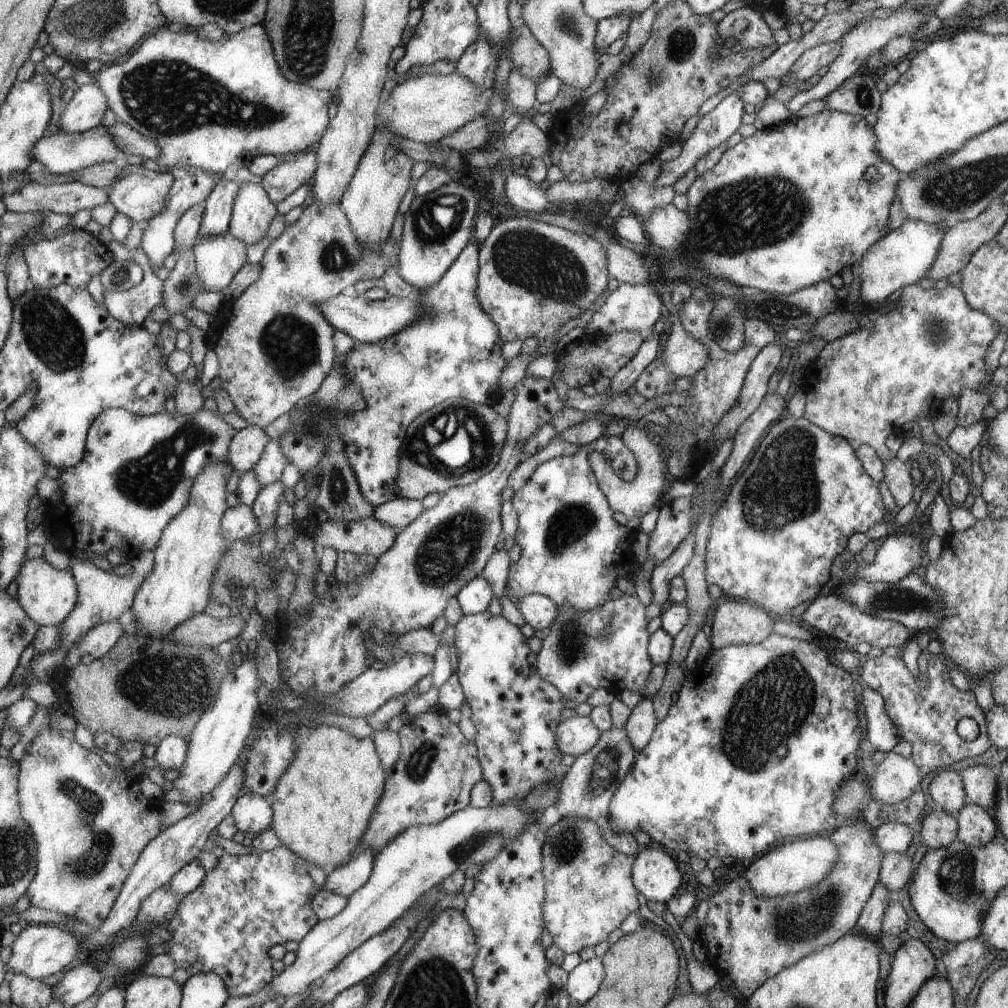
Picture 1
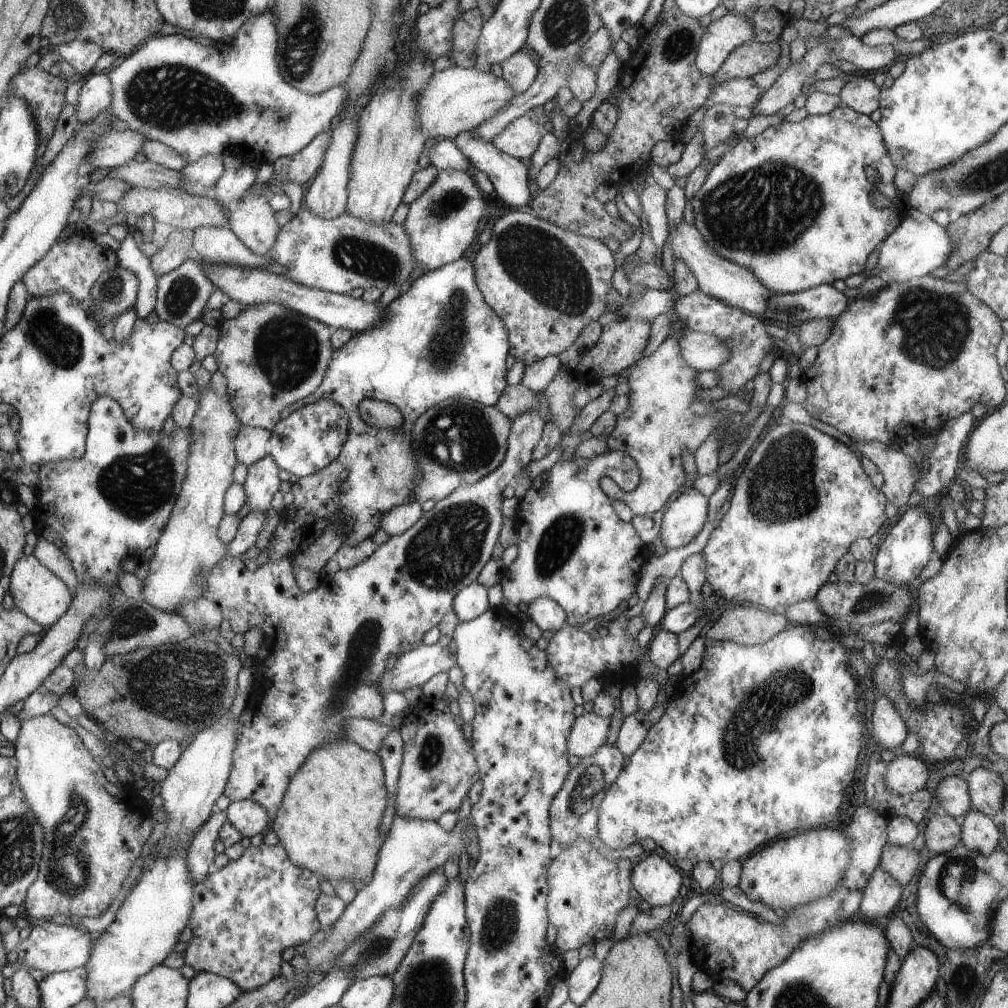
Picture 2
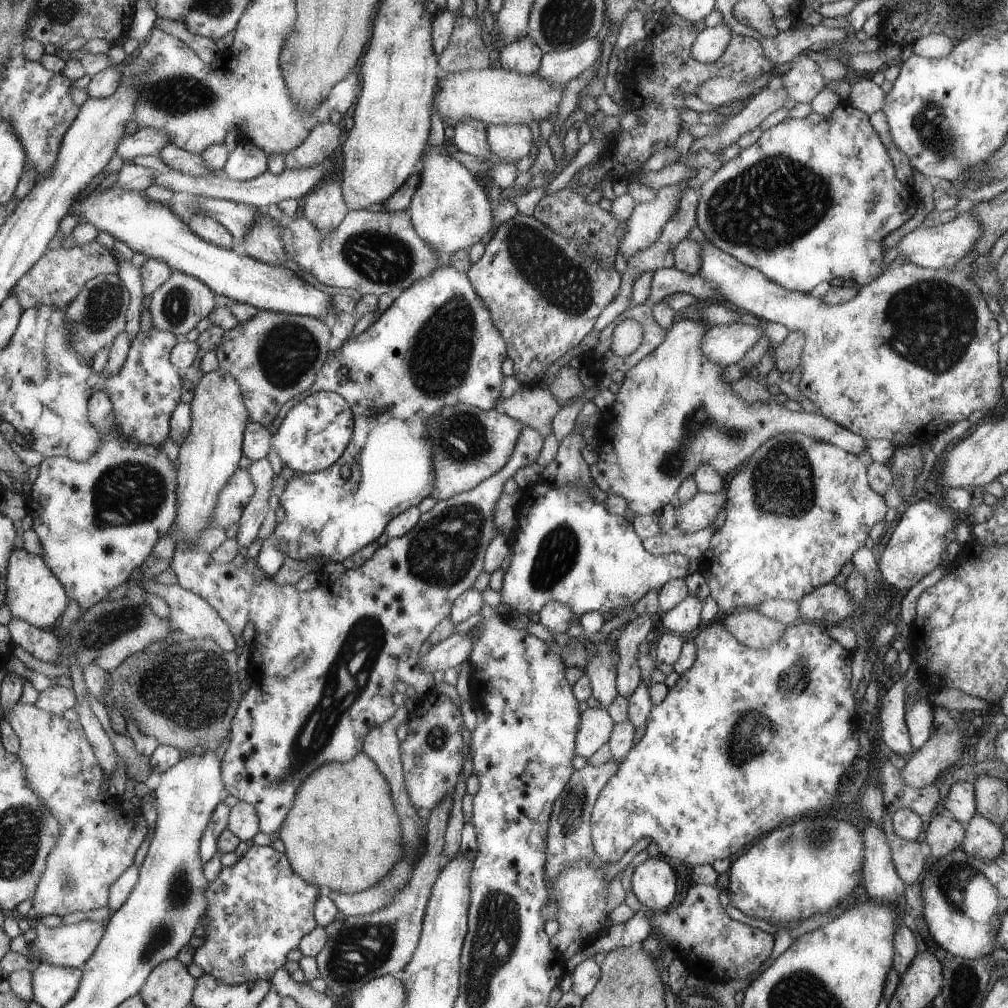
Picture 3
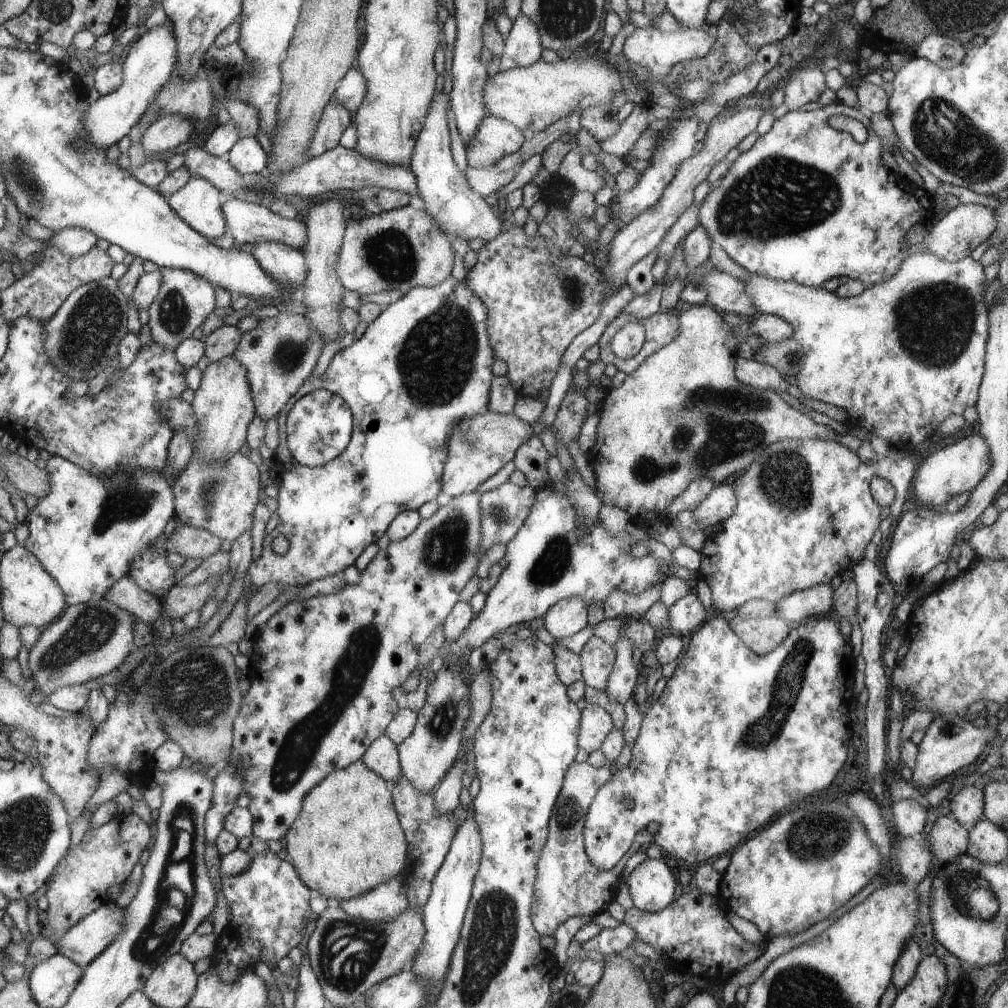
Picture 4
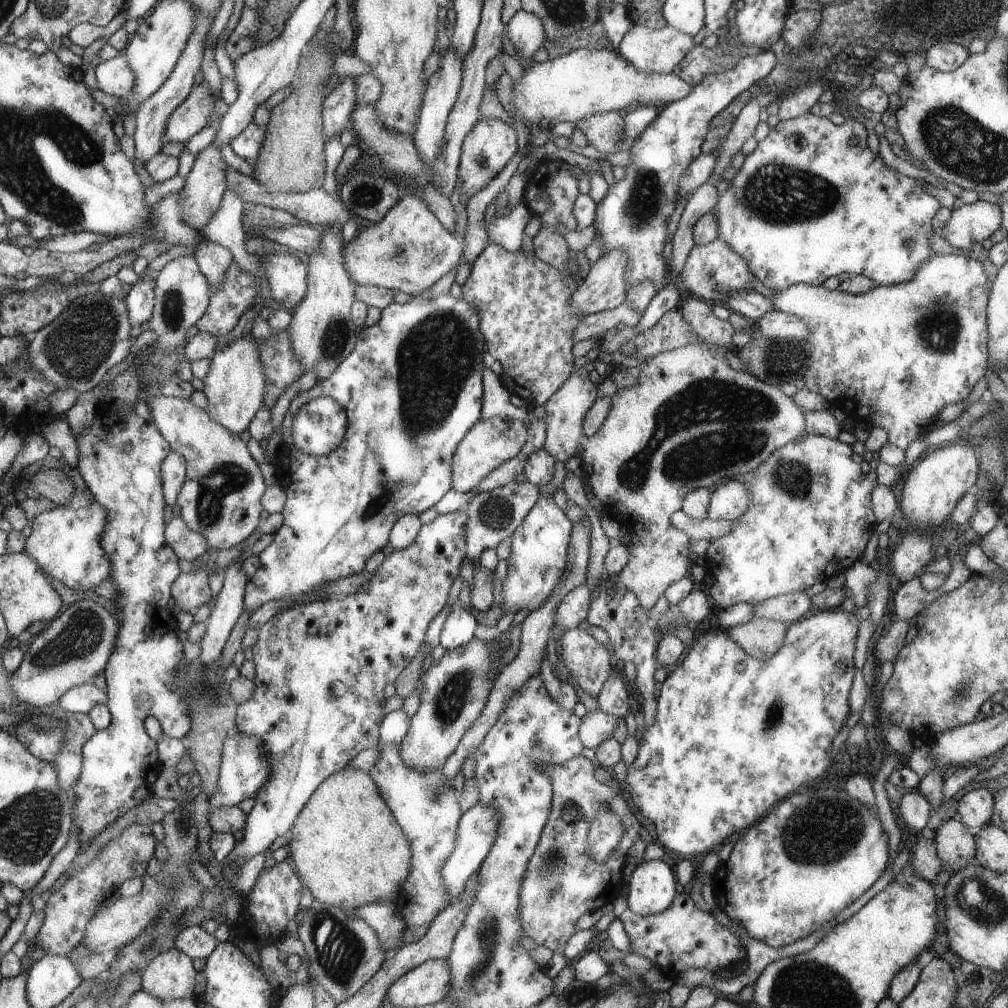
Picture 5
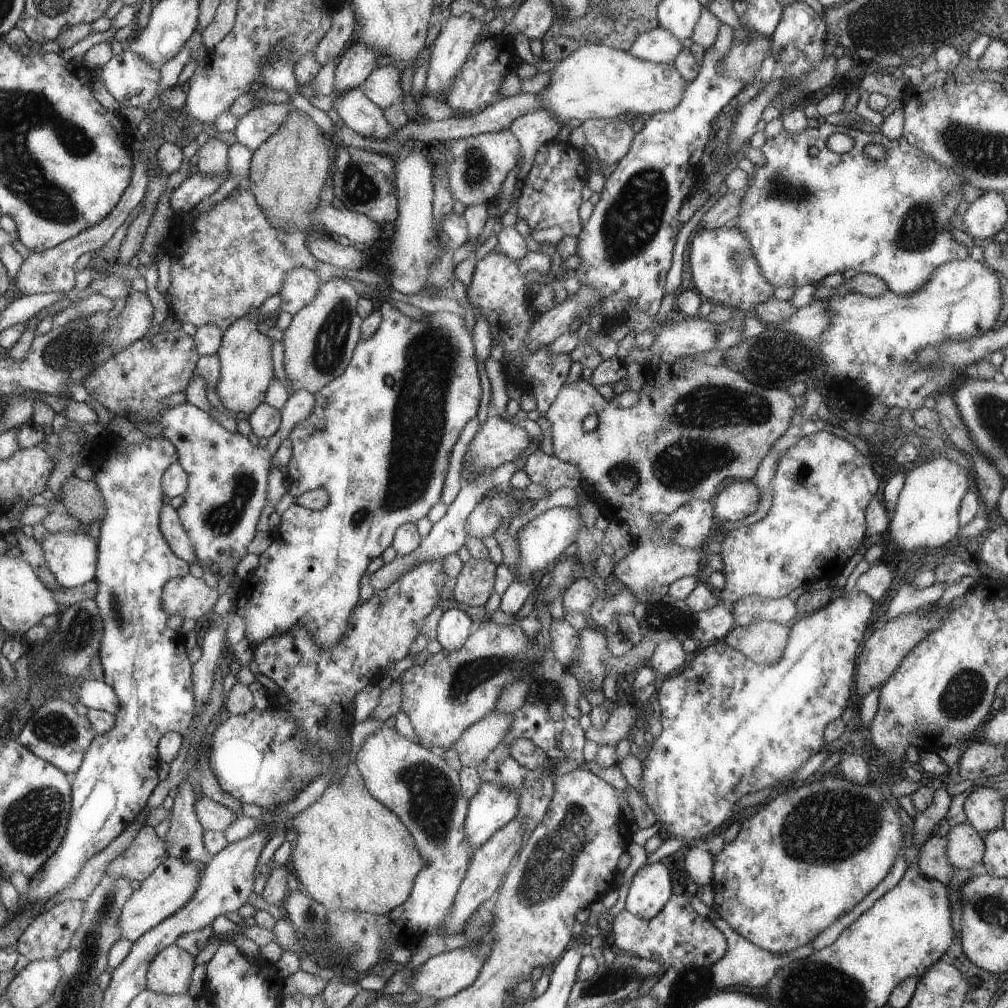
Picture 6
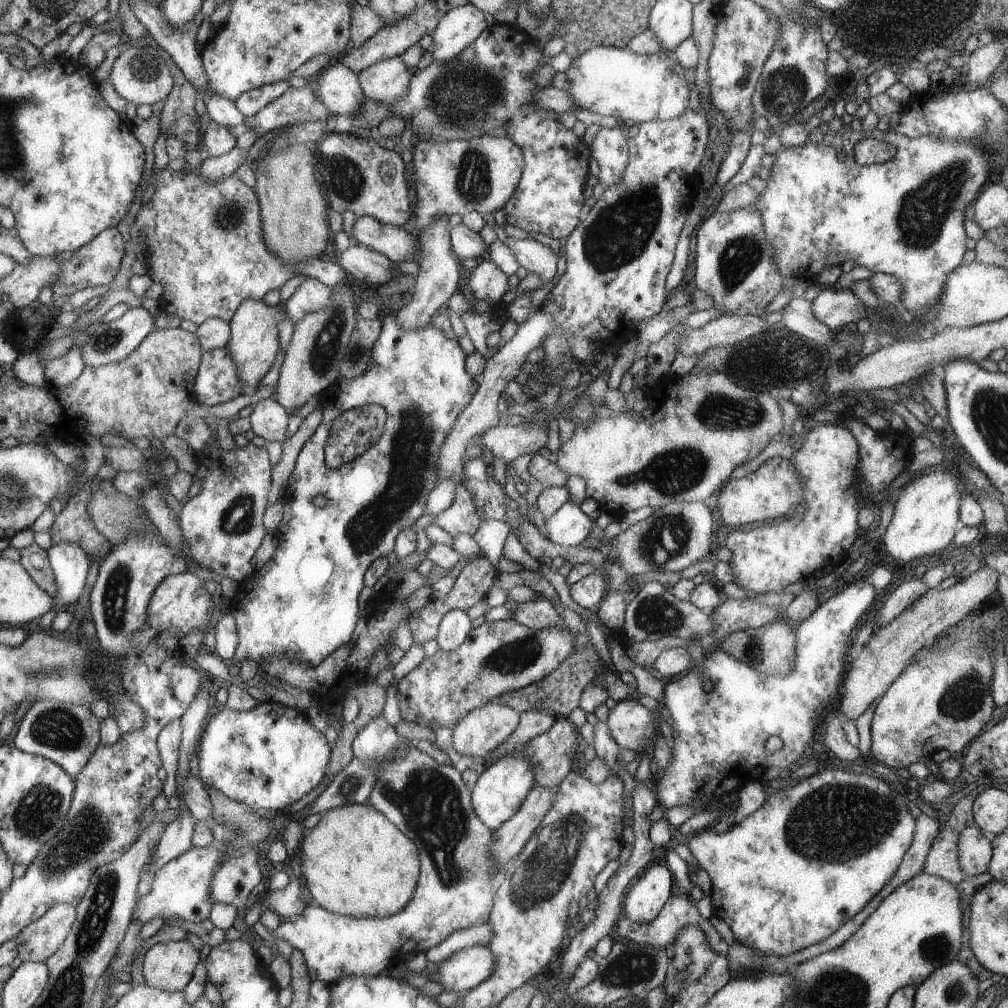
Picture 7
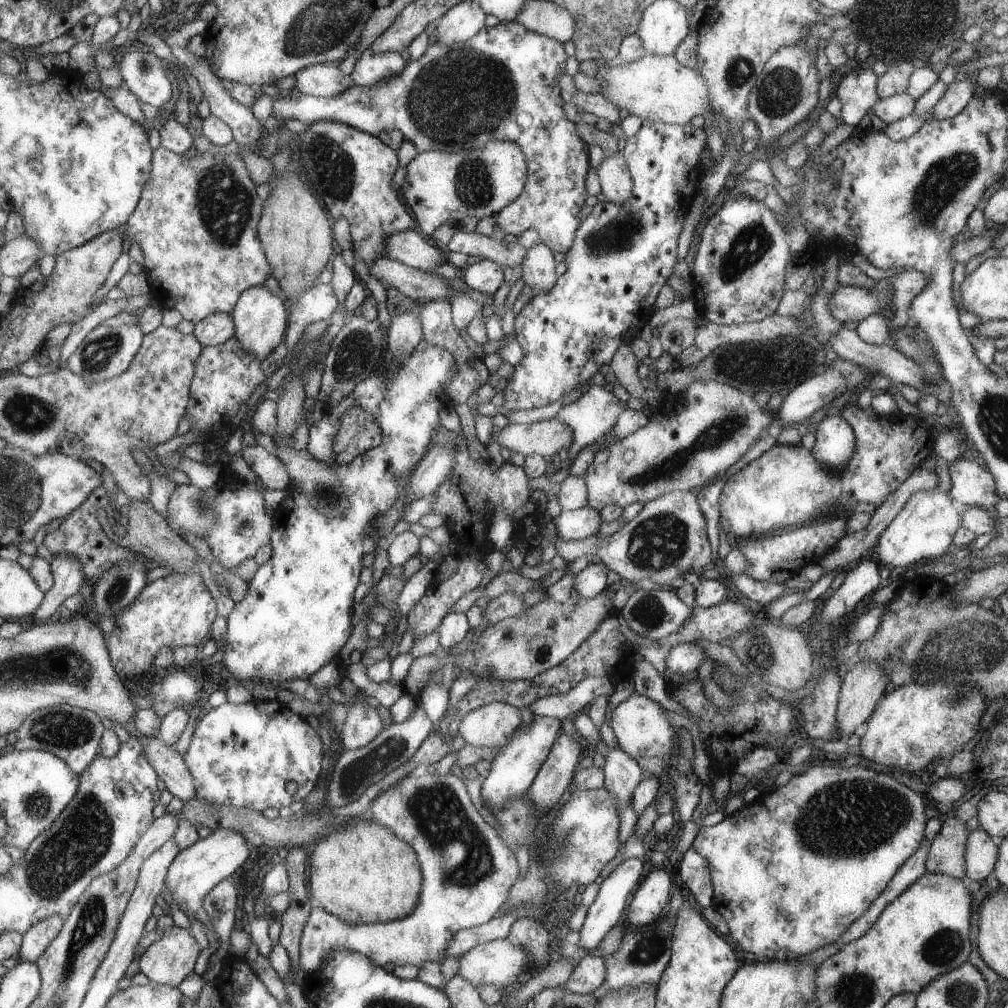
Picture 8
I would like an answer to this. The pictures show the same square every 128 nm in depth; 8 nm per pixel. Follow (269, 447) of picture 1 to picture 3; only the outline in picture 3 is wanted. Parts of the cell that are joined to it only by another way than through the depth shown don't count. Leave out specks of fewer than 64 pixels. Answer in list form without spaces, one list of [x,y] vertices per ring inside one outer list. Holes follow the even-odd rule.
[[[266,457],[254,461],[248,470],[257,486],[257,495],[246,508],[235,536],[242,548],[248,548],[252,542],[259,540],[258,530],[271,510],[268,499],[271,496],[270,489],[272,488],[272,478],[274,478],[274,470]]]

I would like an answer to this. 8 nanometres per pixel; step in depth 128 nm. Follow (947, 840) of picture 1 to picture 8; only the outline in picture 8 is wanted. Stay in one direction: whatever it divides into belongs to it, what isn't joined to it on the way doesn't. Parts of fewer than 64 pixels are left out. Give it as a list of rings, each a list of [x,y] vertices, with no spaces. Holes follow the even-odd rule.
[[[981,829],[969,830],[964,852],[966,881],[984,882],[994,872],[998,843]]]

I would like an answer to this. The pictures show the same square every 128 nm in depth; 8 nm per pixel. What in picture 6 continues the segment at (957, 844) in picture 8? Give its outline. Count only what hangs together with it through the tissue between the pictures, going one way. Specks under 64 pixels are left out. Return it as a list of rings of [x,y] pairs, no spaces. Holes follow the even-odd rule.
[[[934,836],[920,846],[917,864],[921,873],[929,880],[950,884],[956,874],[956,868],[946,858],[946,837]]]

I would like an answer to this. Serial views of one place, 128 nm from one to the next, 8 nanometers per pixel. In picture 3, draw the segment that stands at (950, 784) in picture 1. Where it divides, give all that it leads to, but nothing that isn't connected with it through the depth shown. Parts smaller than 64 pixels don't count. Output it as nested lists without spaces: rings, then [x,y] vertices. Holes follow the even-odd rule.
[[[958,781],[952,785],[944,799],[944,804],[954,814],[954,819],[966,826],[977,813],[974,785],[970,782]]]

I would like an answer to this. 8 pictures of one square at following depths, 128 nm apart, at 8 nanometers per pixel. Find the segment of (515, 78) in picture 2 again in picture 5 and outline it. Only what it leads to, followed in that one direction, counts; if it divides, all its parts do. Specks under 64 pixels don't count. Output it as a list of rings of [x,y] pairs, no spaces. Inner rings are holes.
[[[522,8],[506,25],[508,38],[520,57],[532,59],[532,55],[543,46],[544,39],[547,38],[540,18]]]

